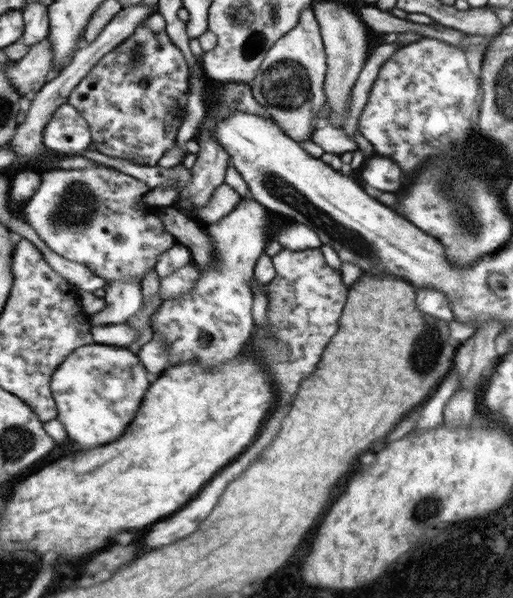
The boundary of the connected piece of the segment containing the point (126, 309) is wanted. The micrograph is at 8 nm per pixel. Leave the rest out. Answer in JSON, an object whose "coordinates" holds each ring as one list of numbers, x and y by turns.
{"coordinates":[[135,278,131,282,109,282,105,285,104,299,107,305,90,316,92,326,132,322,142,307,142,284]]}

